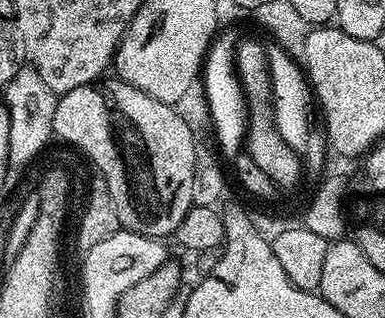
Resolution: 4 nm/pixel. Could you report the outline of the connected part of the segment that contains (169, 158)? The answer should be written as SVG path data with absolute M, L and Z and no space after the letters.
M120 78L84 84L70 92L60 93L55 106L53 136L74 144L85 156L97 163L96 171L106 180L115 207L119 209L121 228L144 236L172 237L179 222L194 207L192 187L197 174L197 143L174 105L159 102L143 90Z

